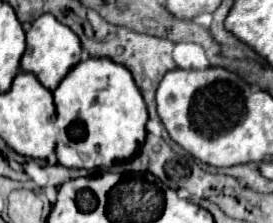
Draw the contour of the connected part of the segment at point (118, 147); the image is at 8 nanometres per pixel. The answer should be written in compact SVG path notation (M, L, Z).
M87 58L75 64L53 90L59 134L55 140L57 162L67 168L107 168L113 162L131 158L145 142L147 106L131 72L109 58Z

